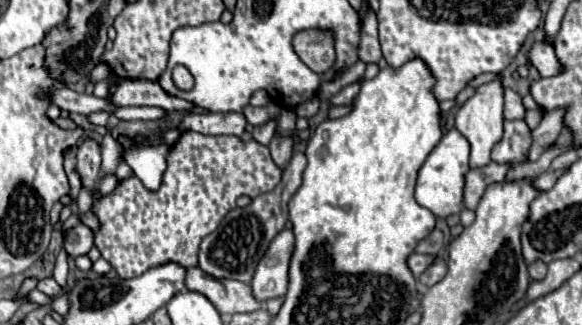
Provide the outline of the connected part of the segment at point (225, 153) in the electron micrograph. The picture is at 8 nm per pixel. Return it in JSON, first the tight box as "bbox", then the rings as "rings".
{"bbox":[91,131,281,279],"rings":[[[183,131],[167,153],[167,169],[157,191],[145,189],[131,175],[121,179],[113,193],[93,199],[91,213],[99,219],[95,247],[121,279],[137,277],[165,261],[181,261],[185,267],[197,267],[199,243],[237,207],[235,201],[241,195],[253,199],[271,191],[281,181],[281,173],[269,155],[269,147],[255,139],[245,143],[235,135],[209,137],[197,131]]]}

